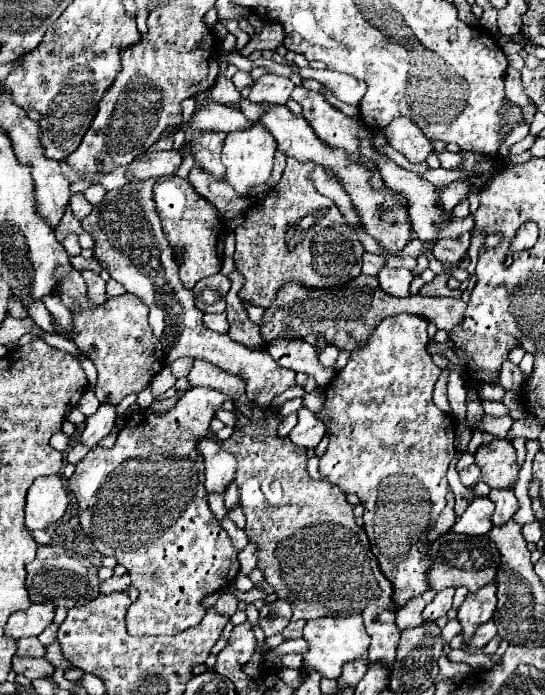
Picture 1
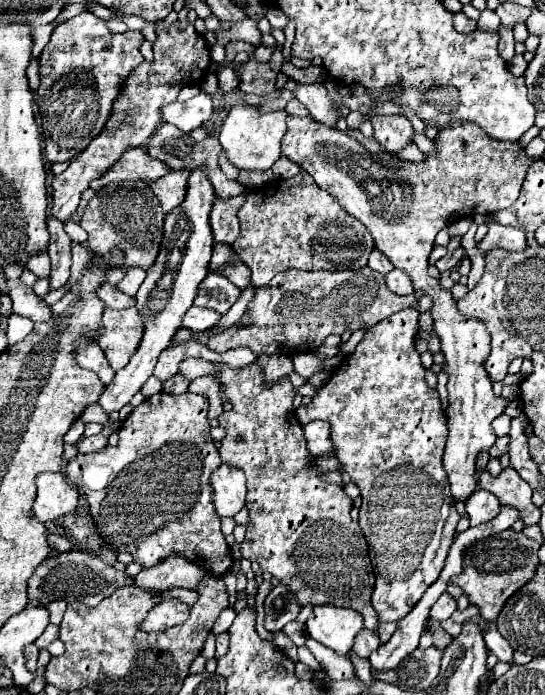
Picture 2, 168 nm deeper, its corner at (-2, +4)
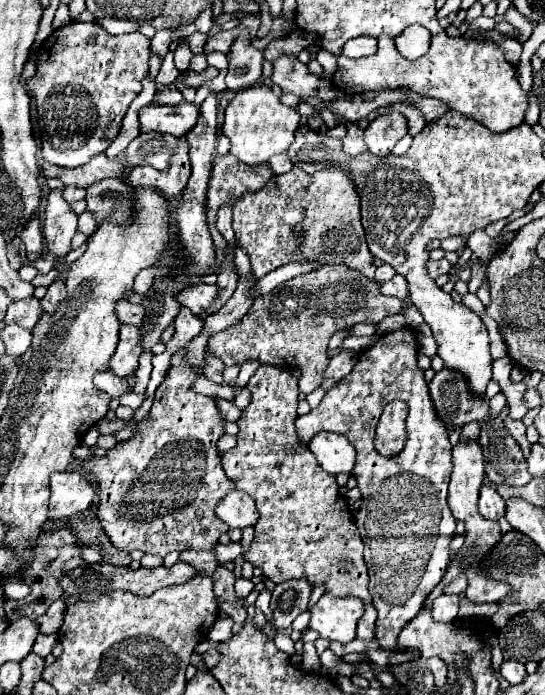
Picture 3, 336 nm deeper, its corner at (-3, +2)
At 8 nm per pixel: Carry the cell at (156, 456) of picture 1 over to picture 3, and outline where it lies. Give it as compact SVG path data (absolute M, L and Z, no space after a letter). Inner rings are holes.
M176 352L170 360L170 370L164 382L158 386L150 416L142 420L134 436L126 442L118 442L106 452L106 456L80 460L80 466L88 478L98 486L98 508L96 516L118 550L140 550L144 554L166 556L172 550L214 550L220 534L228 532L228 526L222 520L216 520L216 504L234 488L232 480L224 476L220 464L220 452L216 448L218 438L224 434L224 420L218 414L214 398L196 394L190 390L190 382L198 376L182 360L182 352Z

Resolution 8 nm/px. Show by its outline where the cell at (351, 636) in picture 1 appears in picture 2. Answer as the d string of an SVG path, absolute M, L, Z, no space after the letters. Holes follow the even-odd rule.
M331 604L315 606L307 620L309 636L343 656L353 648L353 640L361 628L363 616L359 612Z

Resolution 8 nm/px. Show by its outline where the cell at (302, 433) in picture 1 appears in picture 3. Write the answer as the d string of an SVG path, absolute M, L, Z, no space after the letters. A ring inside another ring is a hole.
M318 432L316 436L312 436L310 440L310 450L314 452L318 464L332 474L340 474L352 472L354 466L354 448L348 440L344 440L344 436L334 434L334 432Z

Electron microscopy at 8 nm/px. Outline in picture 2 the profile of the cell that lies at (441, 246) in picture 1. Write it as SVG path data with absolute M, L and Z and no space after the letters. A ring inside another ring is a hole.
M457 248L453 254L445 254L441 260L437 260L437 262L435 262L435 266L439 268L439 272L453 270L453 268L455 268L455 266L461 262L463 254L465 254L465 250L463 250L463 248Z

